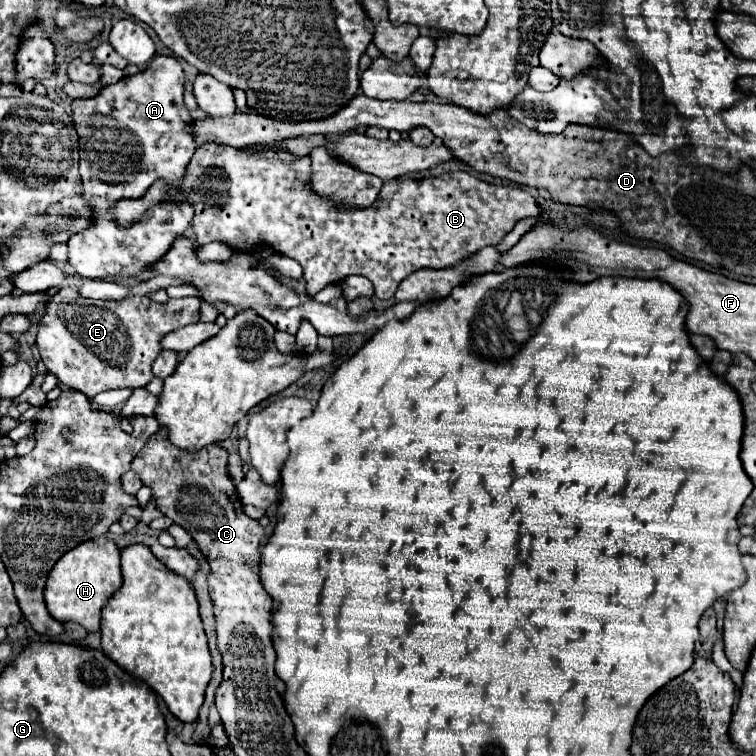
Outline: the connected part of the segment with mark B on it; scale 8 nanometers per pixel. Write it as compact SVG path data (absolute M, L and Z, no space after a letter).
M205 144L203 148L197 148L197 152L193 154L191 158L191 164L187 166L187 176L185 176L185 192L189 196L189 200L195 204L195 216L193 216L193 230L195 230L195 242L199 246L203 244L209 244L209 242L223 242L227 246L231 246L233 250L243 250L243 252L251 252L259 246L265 244L265 248L273 250L273 252L279 252L283 256L289 256L293 260L297 260L303 268L303 278L307 282L307 294L317 294L321 288L325 288L327 284L339 284L343 282L347 276L365 276L373 282L373 288L375 288L375 296L381 298L381 300L389 300L393 298L399 282L403 278L407 278L409 274L421 270L421 268L433 268L433 270L441 270L441 268L453 268L457 264L461 264L465 258L469 258L471 254L479 252L481 248L485 246L497 246L503 236L507 232L513 230L513 226L521 220L521 218L537 218L541 214L535 198L527 192L527 190L521 190L521 188L513 188L513 186L495 186L495 184L487 184L487 182L481 182L477 180L475 176L467 174L467 172L453 172L453 174L443 174L439 178L425 178L425 180L419 180L419 182L403 182L401 186L401 180L393 180L393 182L387 182L387 198L385 194L379 196L379 204L375 204L377 208L373 210L373 206L369 208L361 208L361 210L355 210L355 208L339 208L335 204L329 204L327 198L319 198L311 192L309 188L309 166L311 160L309 156L305 156L305 160L291 160L291 156L287 156L285 152L243 152L239 148L231 148L231 146L223 146L219 148L217 144Z

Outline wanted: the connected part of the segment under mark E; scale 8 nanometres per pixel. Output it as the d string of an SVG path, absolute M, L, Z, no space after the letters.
M63 288L57 292L47 304L45 316L39 322L37 332L37 348L41 352L41 360L47 370L57 376L61 384L67 388L79 390L89 398L95 398L99 392L115 390L115 388L141 388L147 386L153 378L151 364L161 354L161 338L177 328L199 322L199 298L179 298L169 300L167 304L157 304L147 296L127 296L119 302L115 300L89 300L75 294L73 288Z

